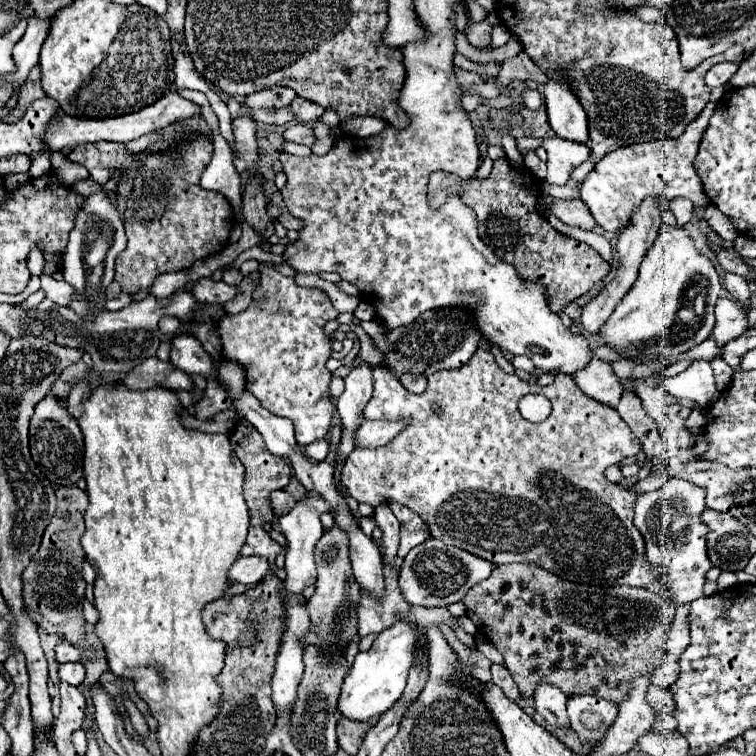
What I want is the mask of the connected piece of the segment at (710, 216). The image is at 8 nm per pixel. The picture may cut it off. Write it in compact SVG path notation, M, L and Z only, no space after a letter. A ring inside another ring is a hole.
M708 205L704 221L718 233L718 237L722 237L726 241L734 241L738 237L738 231L734 229L734 223L730 221L730 217L720 213L714 205Z

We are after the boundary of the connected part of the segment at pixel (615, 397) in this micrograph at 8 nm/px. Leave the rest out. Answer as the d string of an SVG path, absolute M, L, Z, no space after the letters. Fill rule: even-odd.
M592 359L588 363L588 367L584 367L580 373L576 373L574 381L588 397L592 397L608 407L616 407L624 393L624 387L622 387L620 379L616 377L616 373L612 371L610 363L602 361L602 359Z

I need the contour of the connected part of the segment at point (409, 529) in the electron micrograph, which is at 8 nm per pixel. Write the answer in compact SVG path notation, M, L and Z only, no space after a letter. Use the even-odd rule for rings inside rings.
M390 503L390 509L394 511L398 523L400 523L400 549L398 549L398 557L404 559L408 555L410 549L414 549L416 545L420 545L422 541L426 541L430 537L430 531L426 529L426 523L412 513L410 509L398 505L398 503Z

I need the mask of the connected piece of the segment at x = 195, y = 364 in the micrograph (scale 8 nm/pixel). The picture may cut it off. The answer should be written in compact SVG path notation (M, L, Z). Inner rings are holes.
M176 335L170 339L170 363L184 373L198 373L204 377L218 377L212 367L212 357L202 349L200 341L192 335Z

